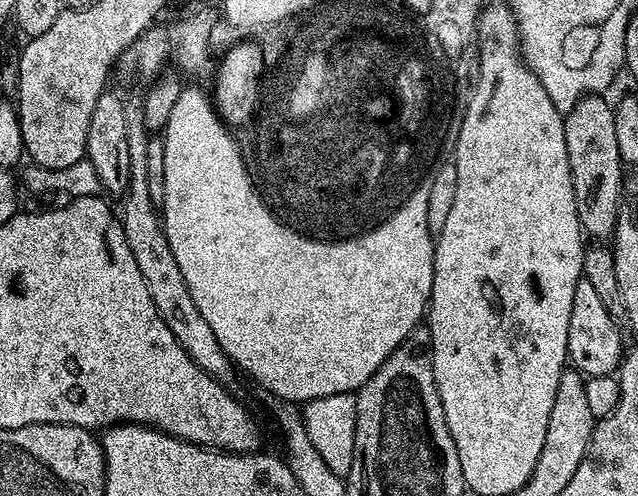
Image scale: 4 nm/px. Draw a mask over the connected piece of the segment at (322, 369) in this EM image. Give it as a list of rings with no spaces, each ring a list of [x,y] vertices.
[[[184,88],[177,103],[173,106],[173,115],[169,115],[169,123],[162,134],[165,143],[165,199],[161,206],[163,230],[169,239],[169,247],[173,251],[173,259],[177,259],[177,267],[181,267],[181,275],[185,275],[185,287],[189,287],[189,295],[193,295],[193,303],[197,303],[197,311],[208,321],[213,335],[217,335],[217,343],[227,352],[228,357],[243,369],[259,385],[264,385],[272,397],[289,399],[306,403],[313,399],[325,399],[325,395],[341,395],[355,393],[374,373],[381,363],[393,355],[399,346],[404,344],[420,328],[431,300],[433,287],[433,259],[435,258],[436,238],[429,231],[429,187],[430,180],[424,179],[416,185],[414,191],[404,199],[397,212],[378,227],[364,233],[361,237],[353,237],[346,241],[317,241],[314,237],[305,237],[288,229],[274,213],[266,201],[259,196],[258,189],[247,172],[247,164],[243,161],[240,146],[229,132],[228,126],[215,114],[213,106],[199,89]]]

